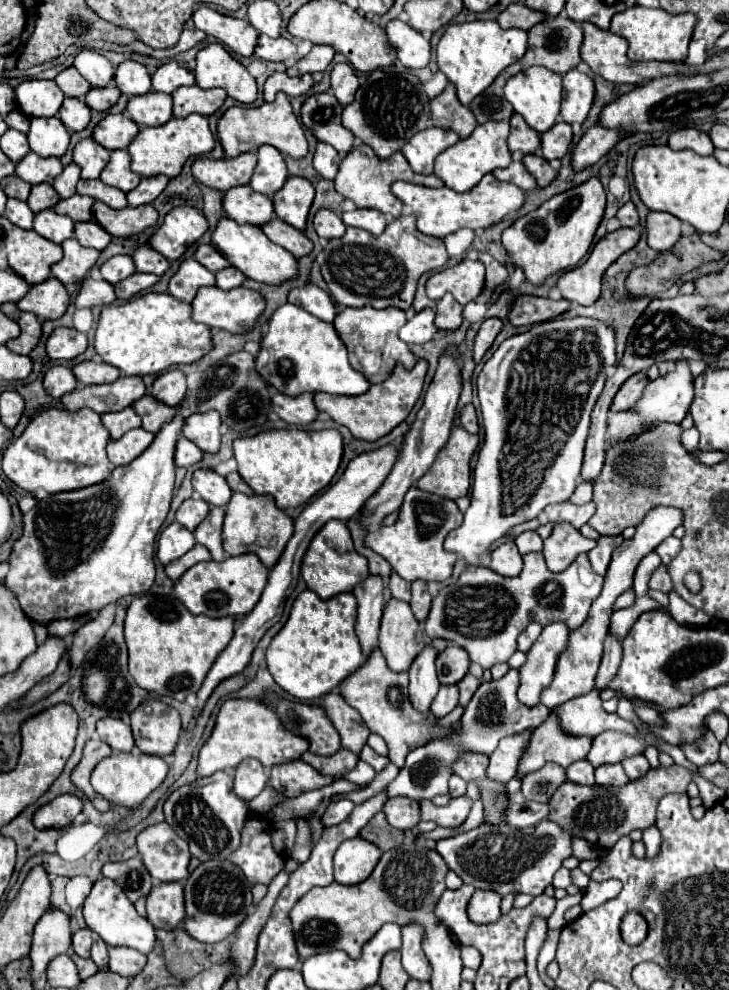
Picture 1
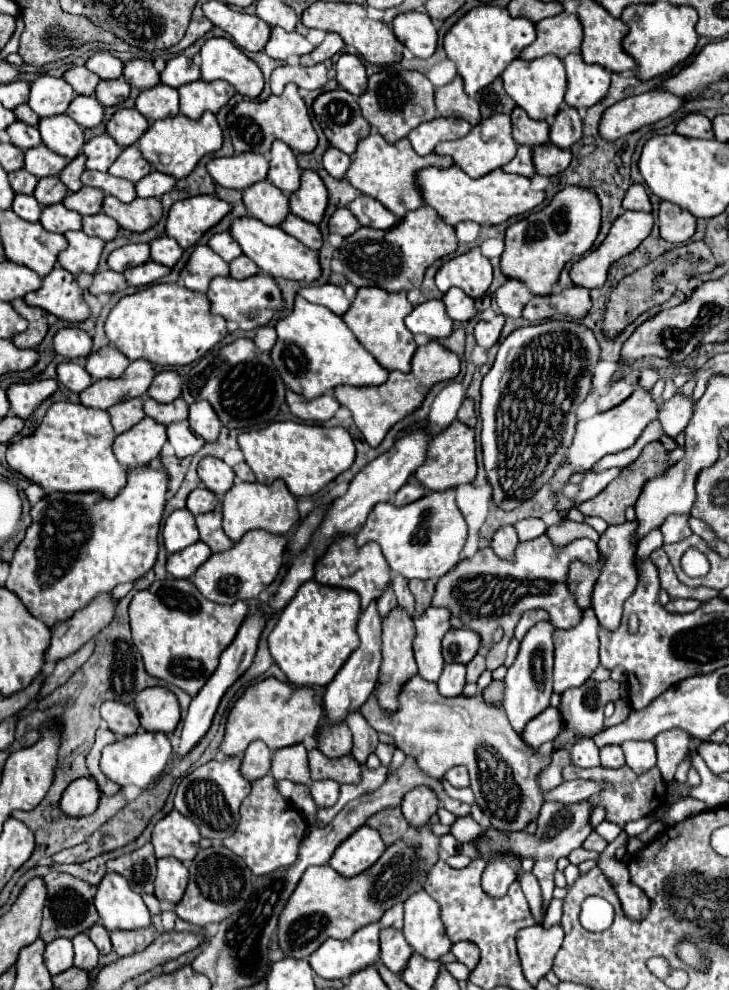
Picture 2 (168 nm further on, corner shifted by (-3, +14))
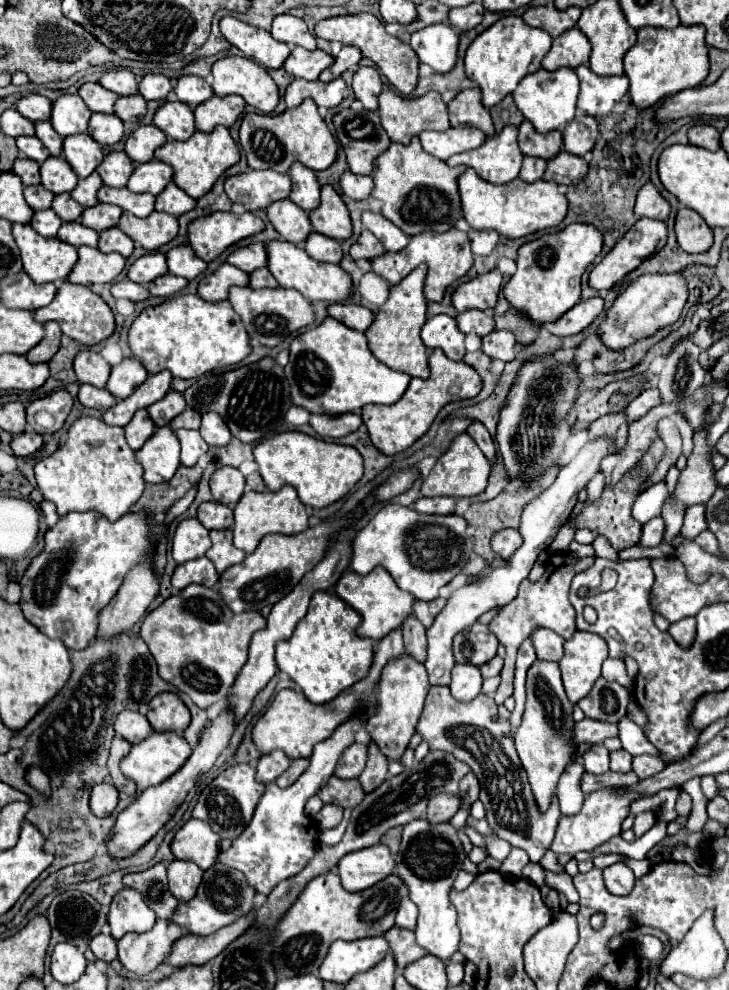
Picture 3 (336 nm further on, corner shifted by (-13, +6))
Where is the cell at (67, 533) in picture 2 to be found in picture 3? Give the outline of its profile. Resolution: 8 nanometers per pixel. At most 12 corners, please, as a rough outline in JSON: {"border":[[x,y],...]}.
{"border":[[70,512],[20,580],[30,624],[72,650],[148,554],[150,520]]}

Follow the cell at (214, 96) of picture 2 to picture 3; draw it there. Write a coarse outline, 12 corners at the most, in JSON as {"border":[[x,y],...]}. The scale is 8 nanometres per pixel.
{"border":[[212,96],[194,108],[196,128],[230,128],[246,102],[240,96]]}

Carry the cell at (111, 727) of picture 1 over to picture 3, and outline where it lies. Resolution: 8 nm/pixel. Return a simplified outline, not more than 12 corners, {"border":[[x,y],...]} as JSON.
{"border":[[124,710],[114,722],[118,736],[138,744],[152,732],[144,714]]}

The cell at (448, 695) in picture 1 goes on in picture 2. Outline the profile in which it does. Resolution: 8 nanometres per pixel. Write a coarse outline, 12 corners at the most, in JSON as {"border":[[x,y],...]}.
{"border":[[446,664],[440,694],[446,698],[462,694],[466,666]]}

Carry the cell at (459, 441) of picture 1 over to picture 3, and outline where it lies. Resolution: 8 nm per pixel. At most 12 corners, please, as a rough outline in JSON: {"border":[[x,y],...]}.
{"border":[[464,432],[422,482],[422,496],[470,498],[490,462]]}

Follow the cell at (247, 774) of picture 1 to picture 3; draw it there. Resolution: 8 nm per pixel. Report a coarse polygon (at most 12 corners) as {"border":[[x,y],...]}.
{"border":[[274,750],[258,760],[256,780],[274,782],[290,766],[290,758]]}

